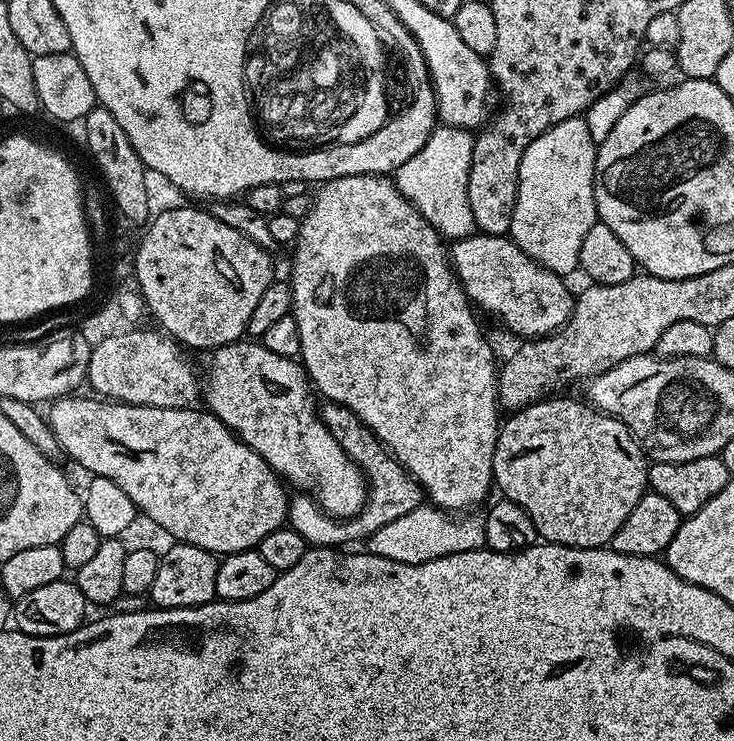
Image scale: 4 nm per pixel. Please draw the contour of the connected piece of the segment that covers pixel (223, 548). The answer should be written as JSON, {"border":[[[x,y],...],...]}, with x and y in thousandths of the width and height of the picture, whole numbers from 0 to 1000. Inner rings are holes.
{"border":[[[110,532],[83,534],[82,538],[69,541],[63,551],[63,565],[65,574],[71,576],[74,591],[82,599],[83,611],[94,615],[104,626],[110,626],[127,644],[149,646],[158,652],[172,664],[183,684],[192,692],[202,695],[215,704],[222,714],[232,715],[232,721],[240,731],[247,734],[263,734],[282,745],[296,748],[309,748],[313,745],[335,745],[353,741],[357,726],[362,721],[373,721],[373,715],[388,711],[392,699],[394,665],[387,665],[388,655],[383,644],[376,641],[376,636],[362,625],[341,602],[330,598],[322,586],[312,580],[297,563],[286,555],[272,548],[259,551],[206,551],[192,545],[165,545],[162,543],[149,543],[142,537],[124,537],[119,540]]]}

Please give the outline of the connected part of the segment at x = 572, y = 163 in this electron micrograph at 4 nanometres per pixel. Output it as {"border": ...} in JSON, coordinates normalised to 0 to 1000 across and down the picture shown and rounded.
{"border":[[[794,157],[771,159],[771,165],[760,165],[755,170],[749,170],[738,181],[733,181],[733,186],[728,186],[728,192],[722,192],[722,197],[717,197],[717,202],[711,208],[711,219],[706,224],[706,262],[703,263],[695,321],[723,351],[732,351],[738,360],[747,362],[751,367],[759,367],[760,371],[770,375],[778,374],[778,367],[781,366],[783,368],[789,363],[793,327],[798,323],[798,316],[802,314],[804,305],[815,301],[812,269],[809,267],[809,229],[812,228],[813,198],[815,190],[804,186],[804,170],[798,170]]]}

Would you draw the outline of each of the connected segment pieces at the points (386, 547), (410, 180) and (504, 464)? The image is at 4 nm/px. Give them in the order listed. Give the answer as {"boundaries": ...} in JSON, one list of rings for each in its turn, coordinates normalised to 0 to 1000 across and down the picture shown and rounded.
{"boundaries":[[[[593,683],[557,684],[548,699],[526,704],[499,730],[500,744],[549,761],[574,761],[625,745],[651,745],[662,735],[662,710],[654,694],[612,694]]],[[[598,169],[590,174],[580,197],[537,233],[537,247],[545,260],[601,318],[613,324],[644,317],[649,310],[639,270],[644,192],[646,186],[639,174]]],[[[743,537],[732,544],[721,545],[717,551],[699,555],[698,561],[685,568],[681,579],[681,590],[676,594],[673,607],[673,623],[670,625],[670,645],[677,660],[683,659],[685,673],[700,677],[722,694],[722,704],[728,704],[732,725],[737,730],[748,734],[770,734],[778,740],[820,740],[832,735],[837,721],[842,721],[842,710],[858,699],[858,688],[869,683],[869,677],[877,669],[883,659],[883,629],[877,606],[861,588],[861,582],[856,579],[846,567],[839,567],[835,561],[828,561],[800,544],[789,545],[785,540],[751,540]]]]}

